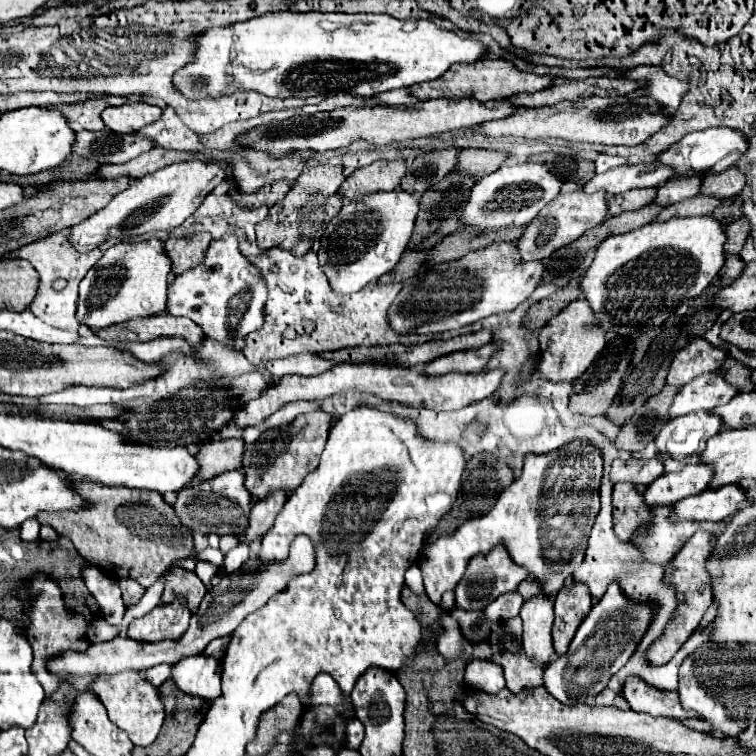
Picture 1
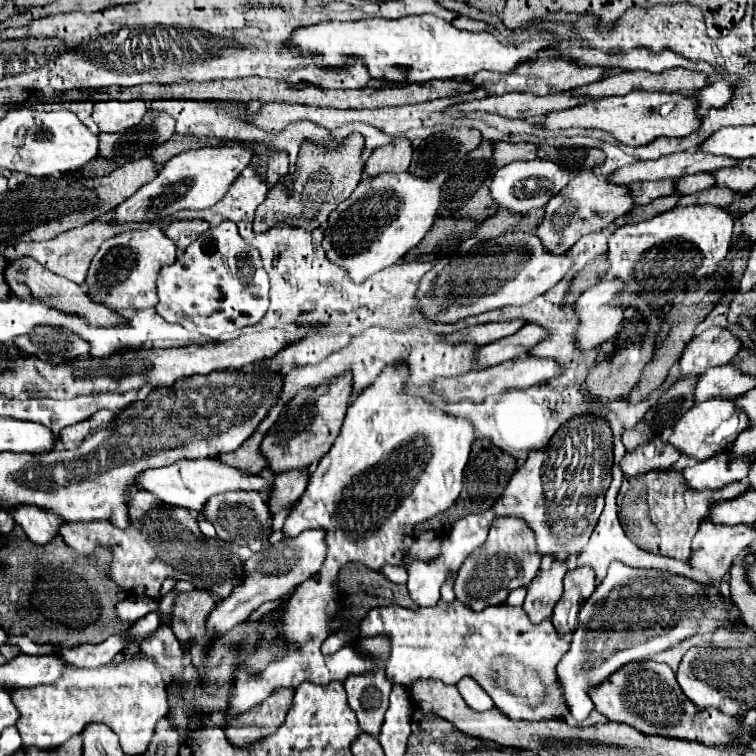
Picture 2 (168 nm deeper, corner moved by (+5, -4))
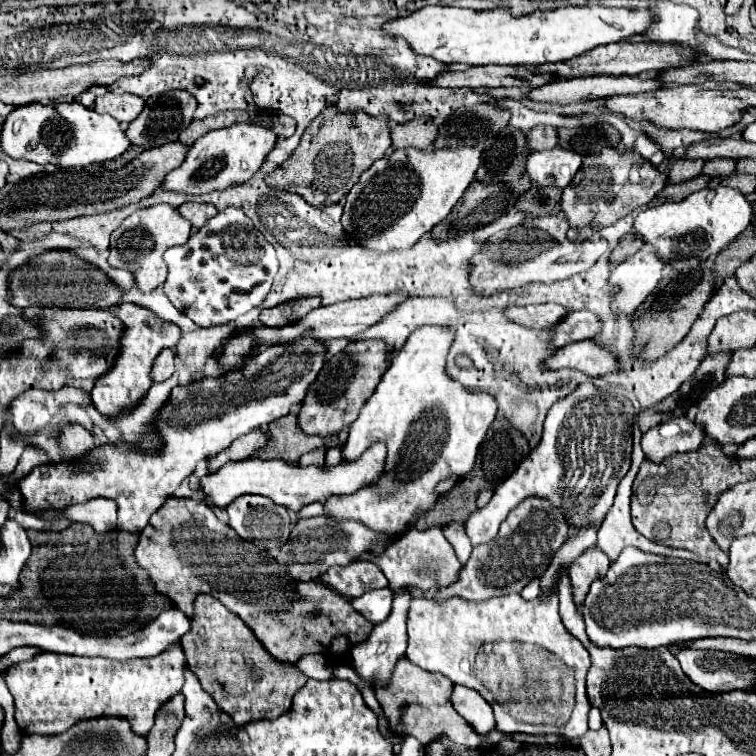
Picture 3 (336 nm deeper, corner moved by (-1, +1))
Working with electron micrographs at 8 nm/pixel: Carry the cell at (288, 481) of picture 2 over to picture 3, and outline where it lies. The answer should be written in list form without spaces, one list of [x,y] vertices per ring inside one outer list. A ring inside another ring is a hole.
[[[315,448],[307,454],[303,454],[299,458],[299,464],[315,464],[315,466],[323,466],[323,460],[325,460],[325,448]]]

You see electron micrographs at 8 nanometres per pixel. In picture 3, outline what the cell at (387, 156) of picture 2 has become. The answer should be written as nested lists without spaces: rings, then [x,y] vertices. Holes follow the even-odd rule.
[[[427,116],[399,124],[391,130],[391,140],[393,140],[391,148],[393,150],[399,150],[399,148],[427,150],[431,146],[431,142],[435,140],[435,130],[437,130],[437,126]]]

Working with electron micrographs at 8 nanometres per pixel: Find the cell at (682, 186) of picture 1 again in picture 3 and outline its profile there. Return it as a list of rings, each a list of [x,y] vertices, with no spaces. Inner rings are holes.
[[[715,158],[715,160],[711,160],[711,162],[707,162],[707,164],[703,166],[703,172],[701,172],[701,174],[709,176],[709,178],[721,178],[723,174],[729,176],[729,174],[733,174],[733,172],[735,172],[735,160]]]

